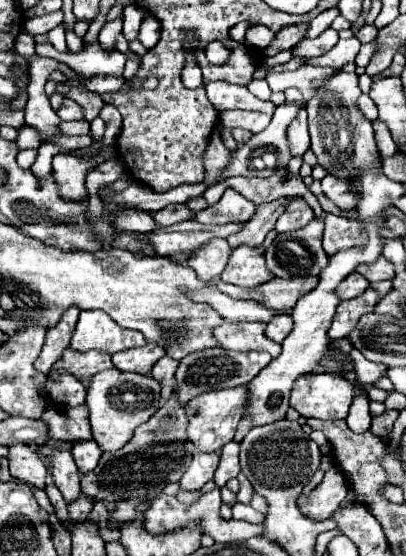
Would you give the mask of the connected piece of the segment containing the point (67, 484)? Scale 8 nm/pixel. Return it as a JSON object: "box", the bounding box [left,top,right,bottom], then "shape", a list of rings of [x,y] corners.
{"box":[50,450,80,504],"shape":[[[56,450],[54,456],[50,458],[50,468],[52,468],[52,478],[58,490],[62,492],[66,504],[74,502],[80,496],[80,472],[76,468],[76,462],[70,452]]]}

